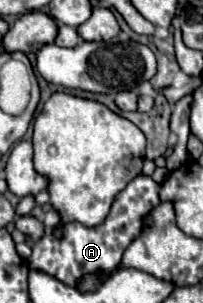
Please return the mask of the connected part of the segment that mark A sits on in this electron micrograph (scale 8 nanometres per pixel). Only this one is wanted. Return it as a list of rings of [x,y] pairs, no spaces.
[[[150,176],[134,178],[114,200],[110,214],[100,226],[88,228],[80,222],[68,222],[62,228],[62,238],[56,238],[50,230],[32,244],[32,256],[28,266],[32,270],[46,272],[68,286],[78,286],[86,274],[96,274],[100,282],[104,282],[114,270],[118,270],[122,262],[122,254],[138,238],[144,230],[144,216],[150,214],[158,204],[160,185],[156,184]]]

